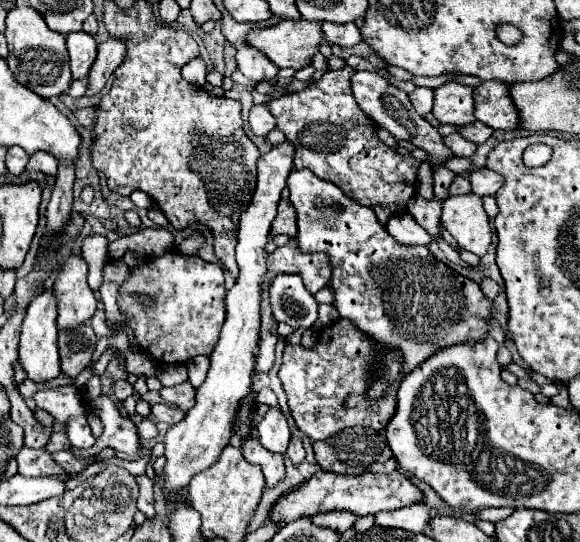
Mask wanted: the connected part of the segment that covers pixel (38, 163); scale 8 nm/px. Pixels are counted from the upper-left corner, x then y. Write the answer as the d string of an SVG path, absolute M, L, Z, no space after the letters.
M40 150L40 152L30 156L26 168L28 170L40 170L48 176L56 176L56 158L52 154L46 154L44 150Z

